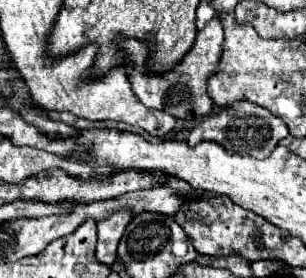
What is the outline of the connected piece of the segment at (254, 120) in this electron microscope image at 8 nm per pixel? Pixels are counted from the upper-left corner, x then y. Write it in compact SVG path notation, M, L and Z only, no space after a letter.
M240 100L228 108L224 108L220 114L214 116L206 116L192 132L188 138L190 146L196 146L198 142L204 140L212 140L218 142L220 146L226 148L226 152L230 154L238 154L238 156L252 156L252 158L266 158L270 156L270 152L278 146L278 142L282 138L288 136L288 128L286 124L274 116L272 112L268 112L266 108L258 106L258 104L248 104L248 100Z

